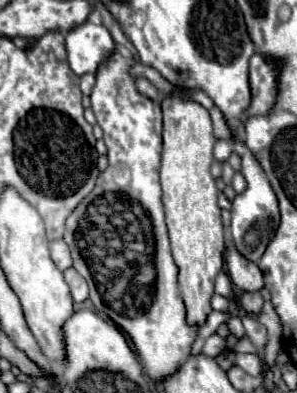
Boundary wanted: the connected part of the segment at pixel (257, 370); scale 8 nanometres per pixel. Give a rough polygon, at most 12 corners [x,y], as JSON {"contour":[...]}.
{"contour":[[237,354],[237,366],[251,376],[261,374],[257,354]]}

